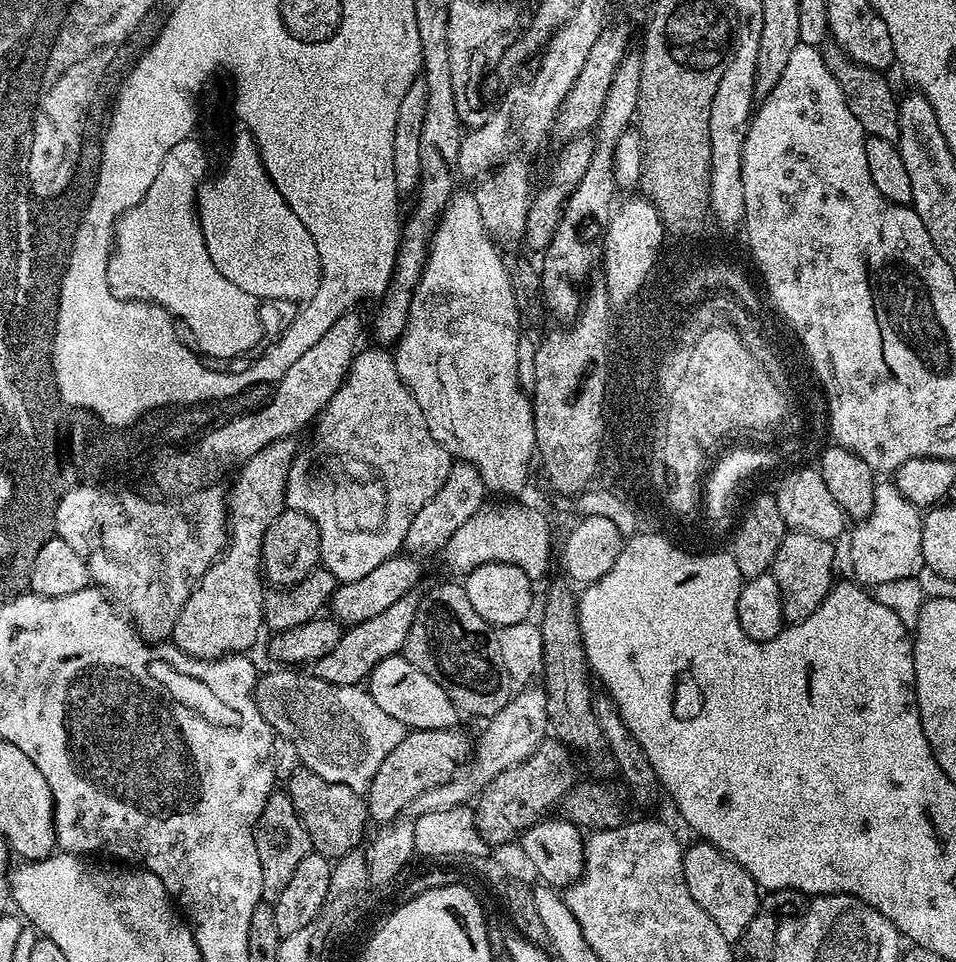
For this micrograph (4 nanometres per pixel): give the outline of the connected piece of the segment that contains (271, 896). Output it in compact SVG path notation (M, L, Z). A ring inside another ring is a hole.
M274 790L269 794L254 829L254 842L258 862L262 866L261 901L274 902L278 894L286 890L286 882L290 882L294 870L298 867L298 862L302 862L302 858L306 858L306 854L313 851L310 838L294 810L287 791Z

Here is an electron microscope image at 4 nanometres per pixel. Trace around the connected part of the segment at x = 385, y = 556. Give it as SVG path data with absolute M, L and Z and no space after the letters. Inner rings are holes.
M372 346L369 352L363 352L361 351L353 359L348 375L344 377L344 384L338 393L338 403L329 404L320 413L318 423L315 425L315 428L317 427L316 441L309 448L301 447L297 451L296 457L292 459L288 476L284 479L285 505L293 512L306 514L316 523L320 535L320 559L323 567L327 568L328 572L340 584L349 584L358 578L366 578L366 574L370 574L370 570L374 570L374 566L382 566L382 562L386 562L403 549L406 530L410 530L410 524L414 522L418 510L422 510L422 506L426 506L426 502L430 502L430 498L434 498L434 494L438 494L438 490L451 474L454 463L453 457L449 456L448 451L436 441L434 434L430 434L430 426L426 426L426 418L422 418L422 406L418 406L414 394L402 382L396 369L393 353L380 346Z

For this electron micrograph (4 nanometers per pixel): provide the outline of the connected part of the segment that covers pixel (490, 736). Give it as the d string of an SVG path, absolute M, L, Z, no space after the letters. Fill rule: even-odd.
M528 686L517 691L508 704L498 710L498 714L491 716L487 721L488 729L481 734L480 741L475 741L474 751L463 771L442 786L426 790L426 794L422 794L412 803L411 811L416 814L430 814L434 810L450 810L467 805L468 799L472 796L472 800L496 775L530 758L550 732L548 698L541 689L539 692L536 688L538 687Z

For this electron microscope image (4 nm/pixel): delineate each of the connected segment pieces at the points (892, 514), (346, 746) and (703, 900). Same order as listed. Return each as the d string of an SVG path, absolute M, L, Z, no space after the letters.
M877 483L874 494L874 506L868 519L861 520L847 537L848 560L852 563L852 572L861 585L875 586L898 579L910 579L924 568L922 554L922 519L921 509L906 502L896 492L895 483Z
M276 670L268 672L256 681L255 698L262 718L266 720L273 733L290 742L294 742L294 750L298 750L298 758L303 767L309 768L318 778L326 778L326 782L338 782L350 786L361 794L367 793L374 774L378 774L378 766L386 762L386 754L398 746L406 735L406 729L398 718L390 718L374 702L363 687L357 685L334 685L317 679L313 674L298 676L294 670Z
M707 842L695 843L687 845L684 854L684 877L690 898L694 898L694 902L706 910L706 914L710 914L714 926L718 926L718 930L729 942L739 941L760 909L761 889L754 878L750 878L750 874L746 874L746 870L725 852Z

